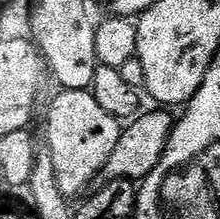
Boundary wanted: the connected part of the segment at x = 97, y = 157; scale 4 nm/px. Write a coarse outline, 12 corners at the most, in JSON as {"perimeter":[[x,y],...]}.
{"perimeter":[[83,89],[48,109],[58,187],[76,199],[106,167],[122,125]]}

